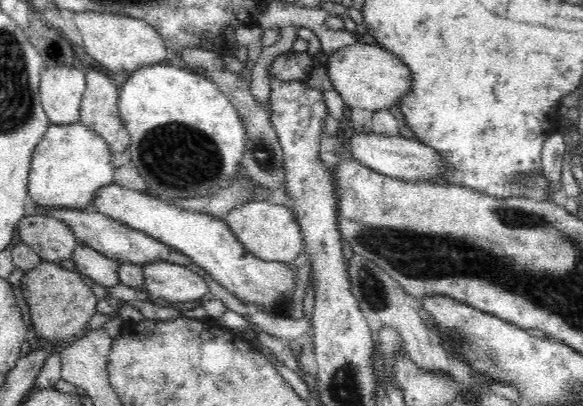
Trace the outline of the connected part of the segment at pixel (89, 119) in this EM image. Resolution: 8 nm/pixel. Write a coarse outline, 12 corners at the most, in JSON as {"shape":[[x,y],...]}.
{"shape":[[94,69],[79,122],[99,133],[111,153],[130,136],[117,108],[119,86]]}

